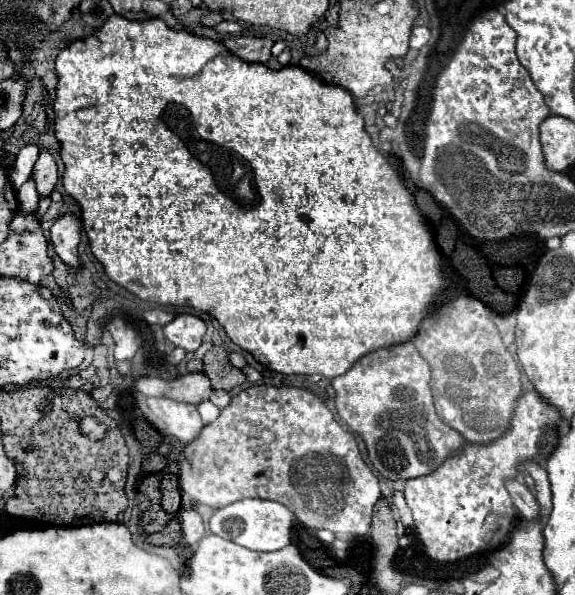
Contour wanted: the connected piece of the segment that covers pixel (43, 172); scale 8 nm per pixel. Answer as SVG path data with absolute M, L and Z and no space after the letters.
M47 151L39 153L39 159L33 167L33 181L35 181L37 193L41 197L51 195L55 181L57 181L57 165L55 165L55 159L51 157L51 153L47 153Z

